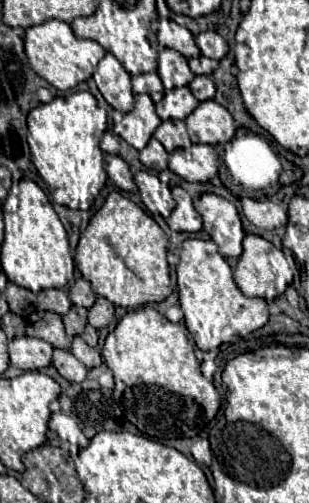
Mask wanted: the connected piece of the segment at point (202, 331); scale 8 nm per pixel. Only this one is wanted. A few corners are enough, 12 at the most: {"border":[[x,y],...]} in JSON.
{"border":[[187,238],[177,264],[185,326],[201,350],[269,320],[235,286],[211,240]]}

